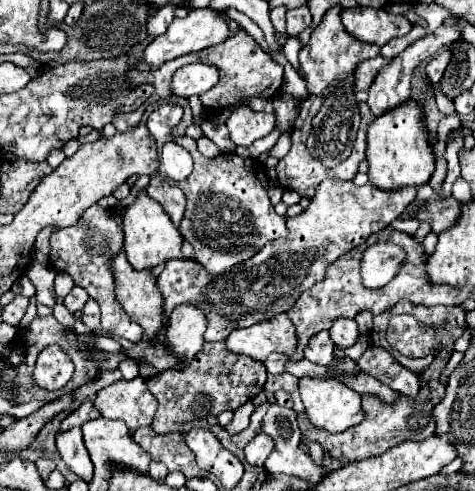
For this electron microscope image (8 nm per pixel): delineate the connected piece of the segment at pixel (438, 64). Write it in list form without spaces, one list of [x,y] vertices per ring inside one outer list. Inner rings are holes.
[[[449,50],[437,52],[437,54],[429,60],[429,64],[427,64],[427,76],[429,76],[435,84],[441,80],[441,74],[443,74],[443,70],[447,68],[449,60],[451,60],[451,52],[449,52]]]

